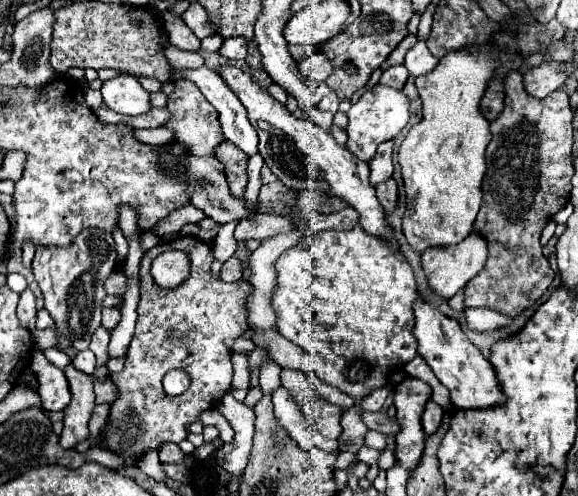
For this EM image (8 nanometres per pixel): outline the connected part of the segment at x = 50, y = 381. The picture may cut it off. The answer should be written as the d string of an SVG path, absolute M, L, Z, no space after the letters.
M40 349L32 351L32 361L30 367L36 371L38 375L38 393L42 397L42 405L48 411L62 411L72 395L68 389L68 381L64 377L64 371L54 367Z

